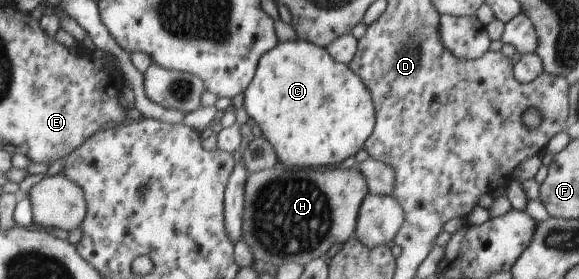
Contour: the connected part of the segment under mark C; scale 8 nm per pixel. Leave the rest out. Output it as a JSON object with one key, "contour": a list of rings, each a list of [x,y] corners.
{"contour":[[[300,38],[288,42],[279,42],[272,50],[265,52],[258,60],[256,72],[248,85],[248,88],[243,92],[244,110],[248,113],[251,120],[251,124],[256,124],[261,132],[262,137],[268,139],[268,142],[274,148],[277,160],[280,161],[283,166],[287,168],[298,168],[298,166],[304,166],[304,169],[310,168],[310,166],[332,166],[332,164],[341,164],[346,158],[350,156],[356,156],[358,152],[364,146],[364,142],[370,138],[372,131],[375,127],[375,108],[371,96],[371,92],[368,92],[368,88],[363,83],[363,80],[355,73],[346,63],[336,62],[328,51],[321,46],[306,42]]]}

